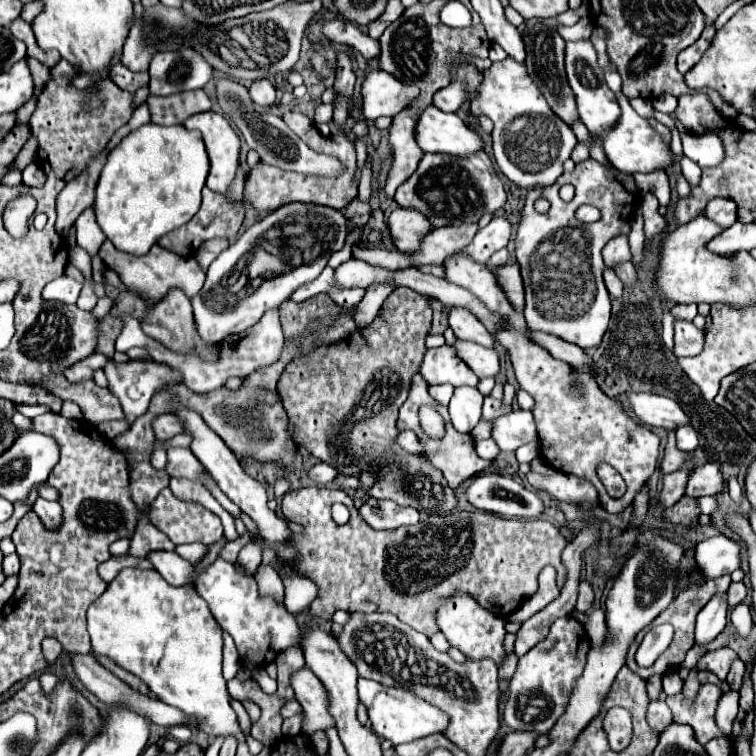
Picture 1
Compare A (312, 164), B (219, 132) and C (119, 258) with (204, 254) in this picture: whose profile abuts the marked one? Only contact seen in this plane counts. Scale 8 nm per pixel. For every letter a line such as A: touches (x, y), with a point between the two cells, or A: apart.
A: apart
B: apart
C: touches (198, 264)

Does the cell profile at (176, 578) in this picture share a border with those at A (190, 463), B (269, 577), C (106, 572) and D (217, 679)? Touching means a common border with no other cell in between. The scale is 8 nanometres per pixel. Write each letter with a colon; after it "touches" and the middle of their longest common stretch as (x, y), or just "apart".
A: apart
B: apart
C: touches (151, 563)
D: touches (168, 581)

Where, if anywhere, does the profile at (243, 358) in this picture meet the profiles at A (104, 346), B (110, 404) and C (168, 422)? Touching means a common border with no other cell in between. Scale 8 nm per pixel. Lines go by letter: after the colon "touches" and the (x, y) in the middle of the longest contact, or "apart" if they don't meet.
A: touches (120, 333)
B: apart
C: apart

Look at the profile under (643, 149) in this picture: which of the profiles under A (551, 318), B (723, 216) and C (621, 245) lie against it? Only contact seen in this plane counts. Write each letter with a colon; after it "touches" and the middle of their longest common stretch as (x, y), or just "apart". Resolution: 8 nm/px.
A: touches (618, 169)
B: apart
C: apart

